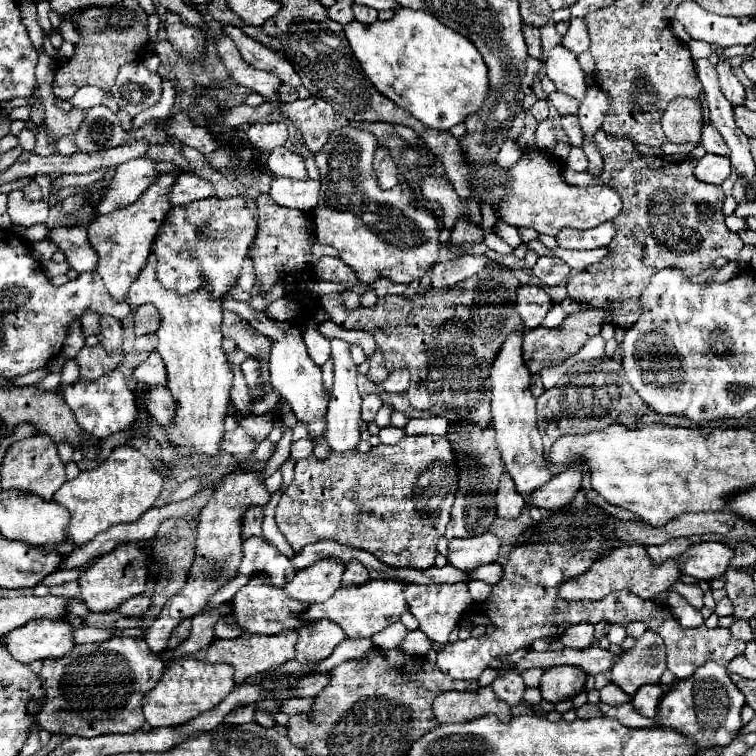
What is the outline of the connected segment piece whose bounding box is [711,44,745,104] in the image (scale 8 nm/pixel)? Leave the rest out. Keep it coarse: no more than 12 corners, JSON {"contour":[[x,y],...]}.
{"contour":[[711,44],[719,56],[721,92],[731,104],[743,104],[745,88],[733,74],[725,48]]}

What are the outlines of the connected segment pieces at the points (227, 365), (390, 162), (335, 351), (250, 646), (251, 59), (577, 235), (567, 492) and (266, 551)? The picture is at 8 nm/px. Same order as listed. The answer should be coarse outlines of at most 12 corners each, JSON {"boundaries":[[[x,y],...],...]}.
{"boundaries":[[[151,254],[129,304],[161,316],[157,352],[177,404],[167,440],[213,456],[233,382],[221,300],[157,280]],[[377,148],[373,168],[383,190],[399,182],[389,148]],[[331,340],[335,384],[325,414],[327,444],[359,442],[361,394],[345,340]],[[295,630],[215,640],[209,662],[235,666],[235,682],[295,658]],[[223,26],[245,62],[301,86],[287,58],[251,40],[235,26]],[[613,222],[589,230],[563,228],[557,244],[569,250],[595,250],[611,242]],[[569,466],[533,490],[531,506],[559,510],[581,488],[581,466]],[[269,540],[243,542],[243,562],[229,586],[205,608],[231,602],[251,574],[265,570],[275,586],[285,586],[297,572]]]}

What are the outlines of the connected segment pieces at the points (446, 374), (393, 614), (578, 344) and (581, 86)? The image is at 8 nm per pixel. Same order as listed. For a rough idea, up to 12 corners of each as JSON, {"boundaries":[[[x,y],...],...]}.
{"boundaries":[[[485,270],[373,308],[373,334],[413,408],[489,424],[489,362],[519,280]],[[397,580],[349,584],[297,618],[369,638],[407,610]],[[605,310],[525,330],[531,374],[561,364],[599,334]],[[557,46],[545,68],[557,92],[585,100],[585,72],[575,54]]]}

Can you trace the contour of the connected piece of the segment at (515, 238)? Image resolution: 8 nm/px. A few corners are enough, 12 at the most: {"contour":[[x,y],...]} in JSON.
{"contour":[[497,220],[493,230],[515,248],[521,236],[515,226]]}

